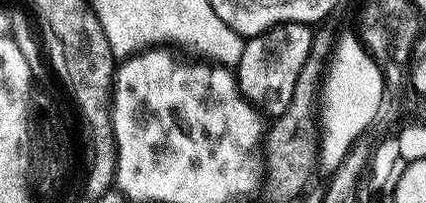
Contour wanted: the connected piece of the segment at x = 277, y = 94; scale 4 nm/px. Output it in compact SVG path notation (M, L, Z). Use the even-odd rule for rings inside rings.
M290 22L289 24L277 24L257 36L246 39L241 52L241 60L234 67L235 78L239 81L241 92L260 111L267 116L278 116L289 108L289 100L293 100L293 88L297 88L297 76L301 76L301 68L311 51L313 30L306 22Z

